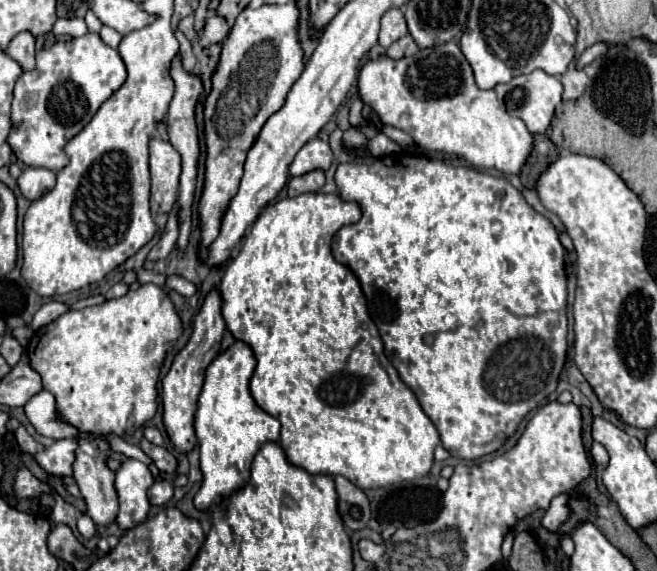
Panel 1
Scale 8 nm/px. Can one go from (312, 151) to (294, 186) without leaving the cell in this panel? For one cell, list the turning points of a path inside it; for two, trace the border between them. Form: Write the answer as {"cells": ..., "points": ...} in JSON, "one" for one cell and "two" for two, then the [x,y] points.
{"cells":"two","points":[[289,178],[299,177],[300,175],[305,175],[306,173],[309,173],[310,171],[315,171],[316,169],[323,169],[325,172]]}

